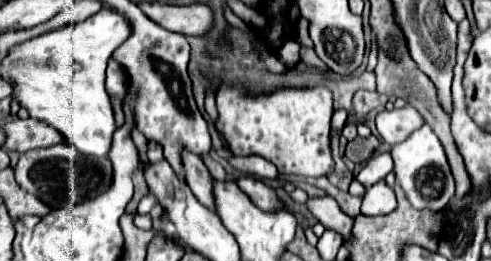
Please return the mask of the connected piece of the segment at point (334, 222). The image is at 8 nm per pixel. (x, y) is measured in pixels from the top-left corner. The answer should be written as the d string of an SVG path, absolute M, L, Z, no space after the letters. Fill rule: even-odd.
M319 196L319 198L309 198L307 200L307 208L309 212L325 226L331 230L337 230L343 236L351 234L351 226L353 226L353 218L347 216L345 212L341 212L339 204L335 202L333 196Z

